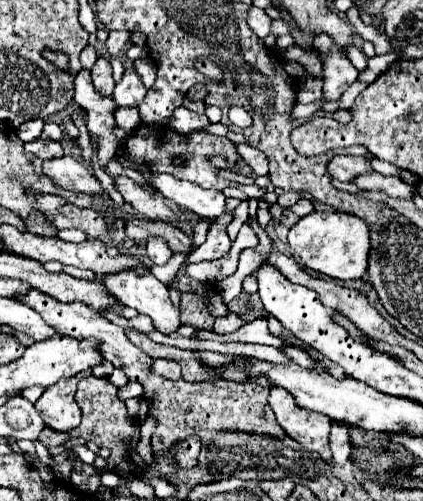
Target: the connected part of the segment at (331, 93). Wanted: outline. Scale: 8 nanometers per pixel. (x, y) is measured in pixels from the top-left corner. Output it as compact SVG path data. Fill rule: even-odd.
M317 36L313 44L315 48L321 48L323 54L327 54L323 56L323 100L335 102L357 80L359 72L347 60L347 56L341 54L337 46L333 46L333 42L327 36Z

